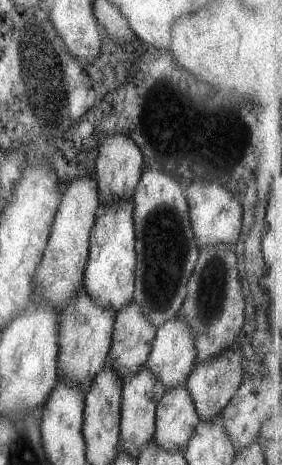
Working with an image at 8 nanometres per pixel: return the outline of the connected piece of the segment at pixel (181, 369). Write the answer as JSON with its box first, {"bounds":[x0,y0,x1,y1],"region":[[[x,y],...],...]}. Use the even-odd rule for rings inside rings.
{"bounds":[145,316,196,390],"region":[[[176,316],[158,326],[153,339],[152,351],[145,366],[155,375],[157,380],[160,380],[166,386],[166,390],[174,389],[182,382],[186,382],[196,364],[195,343],[187,323]]]}

